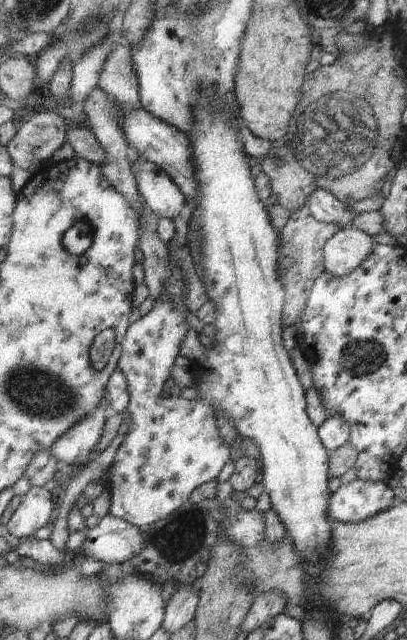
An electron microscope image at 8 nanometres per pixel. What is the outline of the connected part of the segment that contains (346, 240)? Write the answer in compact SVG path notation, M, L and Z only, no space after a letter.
M344 227L333 235L325 249L325 270L335 277L351 275L363 265L363 261L373 253L375 245L383 239L359 231L357 227Z

